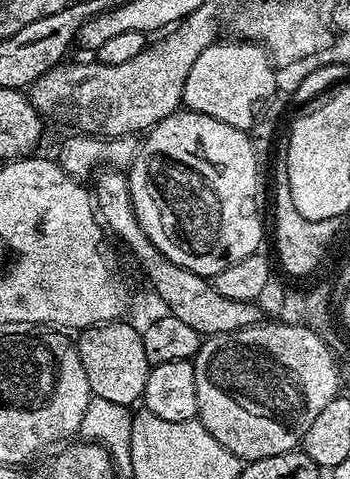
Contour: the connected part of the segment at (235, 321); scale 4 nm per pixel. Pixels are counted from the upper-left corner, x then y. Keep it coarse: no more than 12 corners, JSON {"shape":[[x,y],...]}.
{"shape":[[122,170],[94,176],[106,230],[143,266],[166,314],[201,337],[260,322],[258,302],[221,297],[210,278],[149,241]]}

